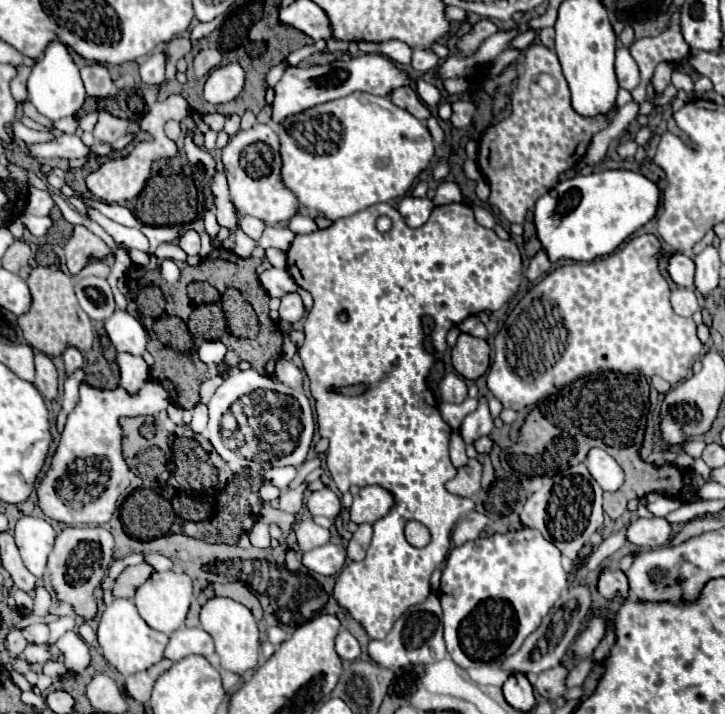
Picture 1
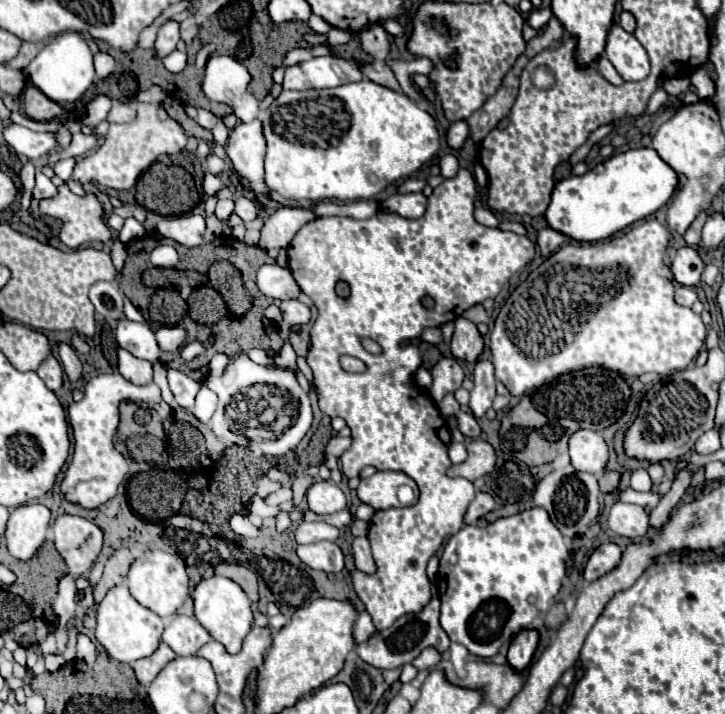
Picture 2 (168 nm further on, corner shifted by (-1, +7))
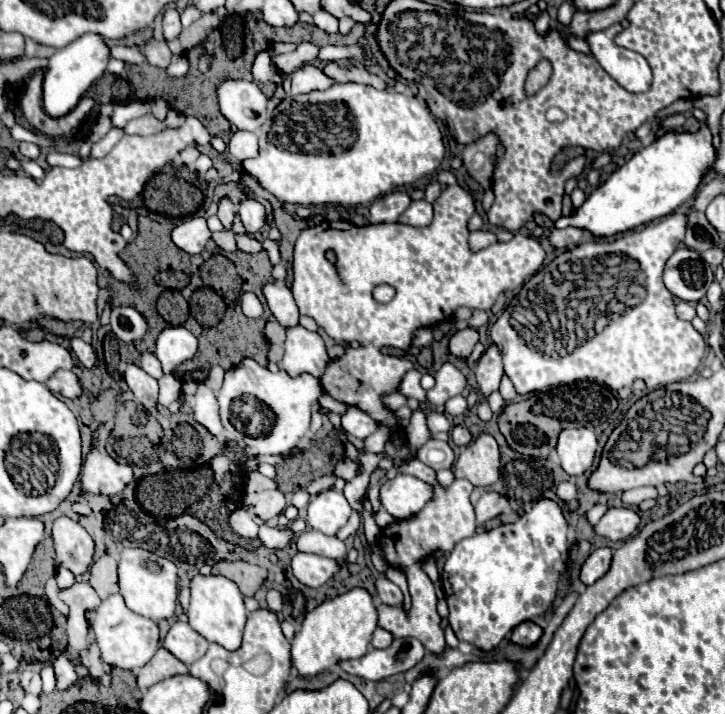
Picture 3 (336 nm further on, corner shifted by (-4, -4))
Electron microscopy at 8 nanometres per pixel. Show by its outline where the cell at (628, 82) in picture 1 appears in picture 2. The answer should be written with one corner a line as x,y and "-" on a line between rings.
613,22
613,28
609,28
605,56
615,66
619,76
627,82
639,82
649,76
649,56
645,48
633,34
625,32
617,22

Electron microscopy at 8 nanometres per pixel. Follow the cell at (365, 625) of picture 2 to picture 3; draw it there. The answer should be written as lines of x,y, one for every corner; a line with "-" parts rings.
376,627
374,635
372,635
372,645
378,647
378,649
384,649
384,647
388,647
390,643
392,643
392,635
390,635
388,631
384,631
382,627

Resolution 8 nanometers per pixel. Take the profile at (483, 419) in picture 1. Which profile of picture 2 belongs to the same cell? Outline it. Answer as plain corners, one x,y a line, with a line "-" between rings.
477,360
473,372
475,388
471,390
471,402
469,402
475,416
483,416
491,408
491,402
495,398
495,382
497,380
493,374
491,360

